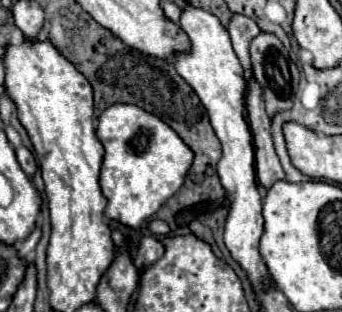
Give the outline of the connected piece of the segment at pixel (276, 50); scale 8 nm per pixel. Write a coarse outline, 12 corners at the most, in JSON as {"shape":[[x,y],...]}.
{"shape":[[281,40],[251,42],[253,78],[267,114],[293,106],[299,70]]}

